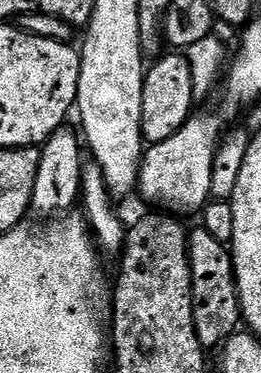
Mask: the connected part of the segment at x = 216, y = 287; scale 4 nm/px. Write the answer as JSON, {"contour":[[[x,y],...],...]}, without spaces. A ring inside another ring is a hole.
{"contour":[[[203,227],[189,233],[189,262],[193,280],[193,318],[199,343],[207,351],[225,344],[242,324],[241,301],[237,297],[237,276],[233,270],[233,254],[229,245],[219,243]]]}

